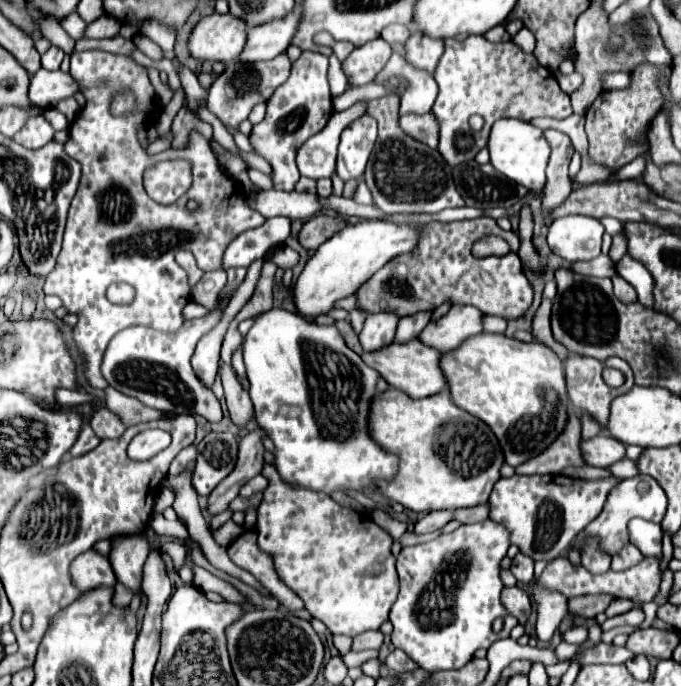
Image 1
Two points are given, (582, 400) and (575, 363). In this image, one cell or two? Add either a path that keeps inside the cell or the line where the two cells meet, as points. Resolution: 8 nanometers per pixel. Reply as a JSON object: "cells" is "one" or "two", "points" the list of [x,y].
{"cells":"one","points":[[583,373]]}

